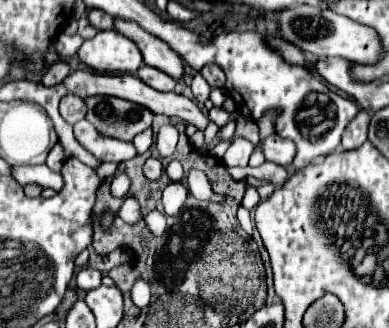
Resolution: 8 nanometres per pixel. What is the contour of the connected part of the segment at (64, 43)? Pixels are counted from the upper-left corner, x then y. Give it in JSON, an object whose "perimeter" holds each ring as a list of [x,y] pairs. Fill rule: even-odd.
{"perimeter":[[[58,35],[54,41],[54,47],[56,47],[56,53],[60,55],[60,59],[68,61],[78,51],[82,41],[84,39],[80,35],[72,35],[72,37],[70,35]]]}

